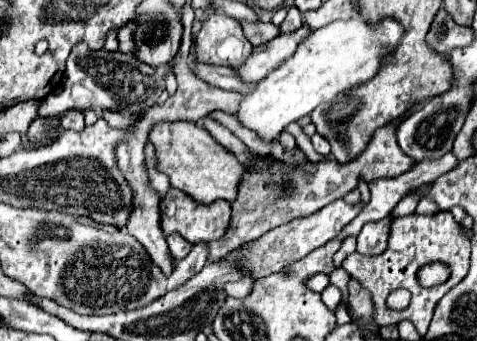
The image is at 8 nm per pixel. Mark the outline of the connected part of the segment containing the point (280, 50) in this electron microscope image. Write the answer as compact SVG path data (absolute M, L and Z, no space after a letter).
M302 26L294 34L278 36L278 38L258 46L258 48L254 48L250 58L240 68L234 68L236 74L242 78L244 84L260 82L268 74L268 70L274 70L274 66L278 66L278 62L282 62L282 58L288 58L290 54L294 54L298 42L308 32L310 30L306 30L306 26Z

